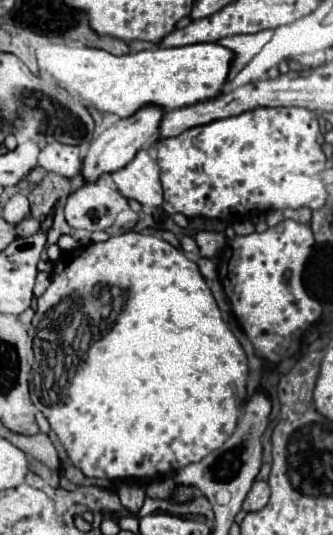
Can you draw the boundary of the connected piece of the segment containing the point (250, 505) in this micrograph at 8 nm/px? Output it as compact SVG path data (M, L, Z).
M255 481L245 503L243 503L243 509L247 513L251 511L259 511L261 507L265 507L269 503L269 485L265 481Z

